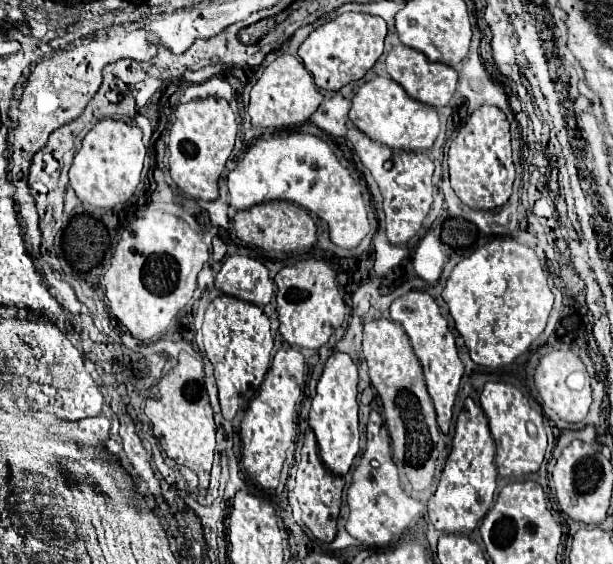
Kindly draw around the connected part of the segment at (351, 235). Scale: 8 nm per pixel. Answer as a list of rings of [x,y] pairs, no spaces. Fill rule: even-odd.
[[[291,133],[257,139],[229,173],[231,207],[241,211],[265,201],[285,199],[313,211],[329,225],[329,239],[345,249],[357,247],[369,233],[369,219],[359,183],[339,163],[331,147],[315,135]]]

